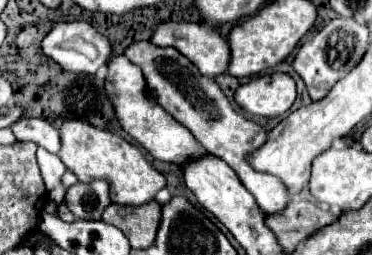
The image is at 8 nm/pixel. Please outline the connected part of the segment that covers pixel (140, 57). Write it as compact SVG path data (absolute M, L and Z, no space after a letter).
M144 40L144 42L130 44L124 56L128 56L130 62L142 68L148 88L156 96L158 104L166 112L170 112L182 126L186 126L192 132L192 136L208 150L208 154L222 158L238 174L242 184L250 190L250 194L256 198L258 206L266 214L272 216L272 214L284 212L284 208L290 202L284 182L272 174L256 172L248 162L248 156L252 154L252 150L258 150L266 142L266 130L260 124L238 114L228 102L222 88L212 78L210 80L204 78L196 70L196 66L188 62L188 58L184 58L178 50L158 48Z

